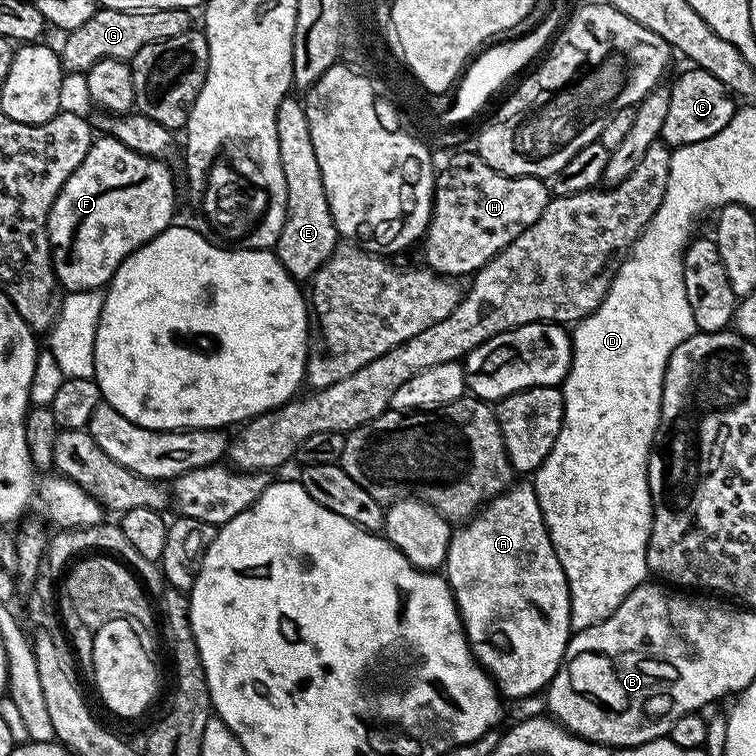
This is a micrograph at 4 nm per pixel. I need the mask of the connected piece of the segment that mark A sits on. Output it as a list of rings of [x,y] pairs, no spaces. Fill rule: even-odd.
[[[513,483],[484,505],[471,520],[461,523],[450,538],[442,572],[452,587],[472,654],[495,679],[501,697],[521,700],[523,696],[543,693],[560,669],[574,629],[566,574],[546,530],[535,487],[531,483]]]

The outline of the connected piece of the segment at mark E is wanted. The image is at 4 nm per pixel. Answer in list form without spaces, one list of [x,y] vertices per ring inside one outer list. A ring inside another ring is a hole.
[[[288,95],[278,106],[278,158],[282,158],[282,174],[286,177],[286,222],[274,249],[276,257],[297,282],[311,281],[312,275],[330,258],[338,246],[338,233],[330,214],[330,202],[326,202],[326,186],[322,186],[322,170],[314,154],[314,142],[310,138],[310,122],[306,118],[303,99]]]

